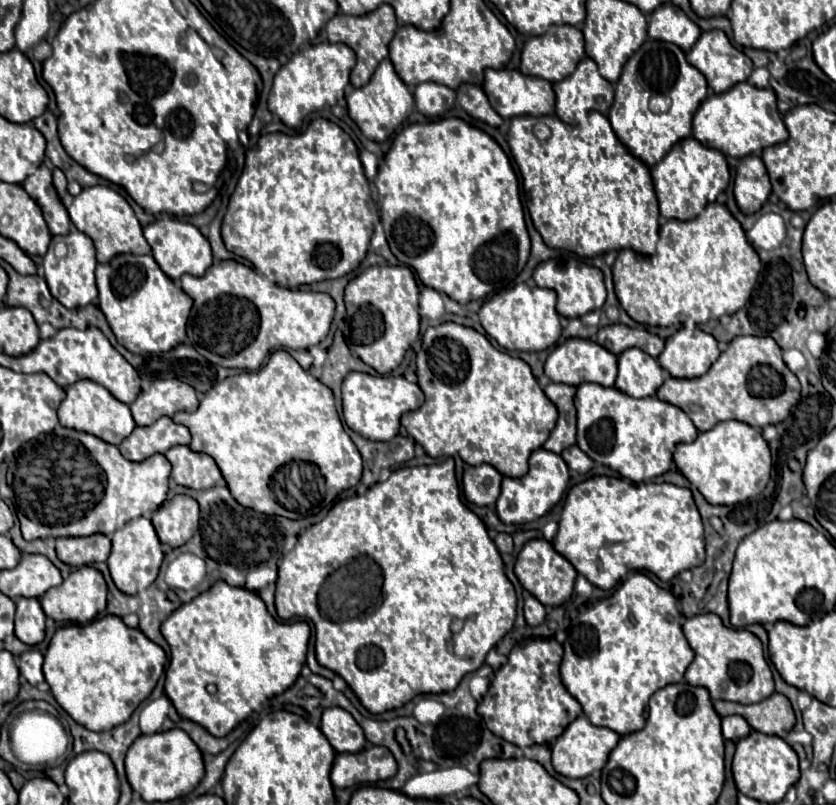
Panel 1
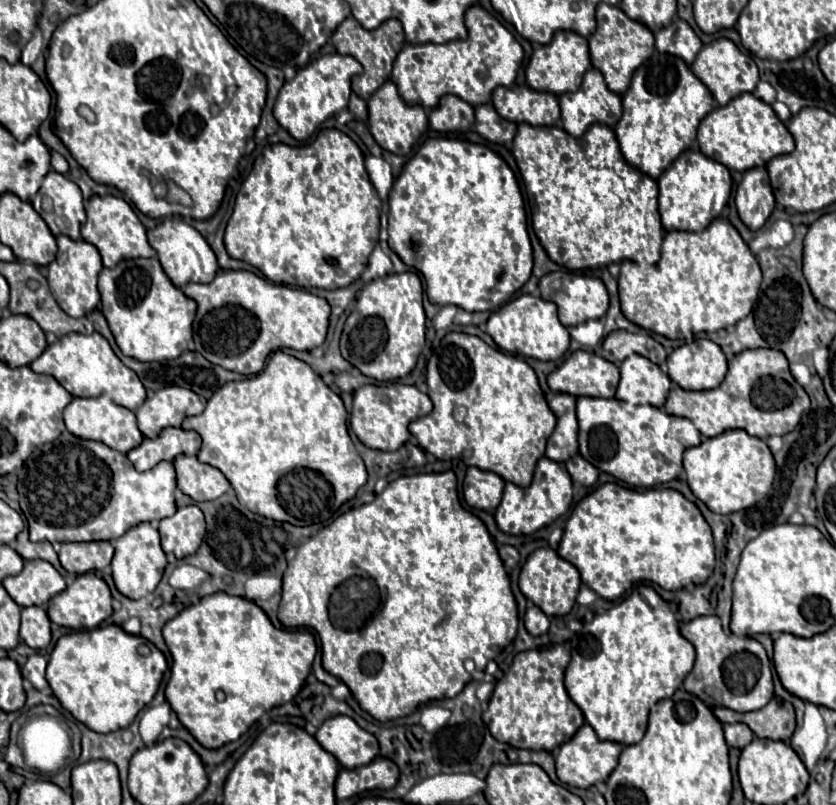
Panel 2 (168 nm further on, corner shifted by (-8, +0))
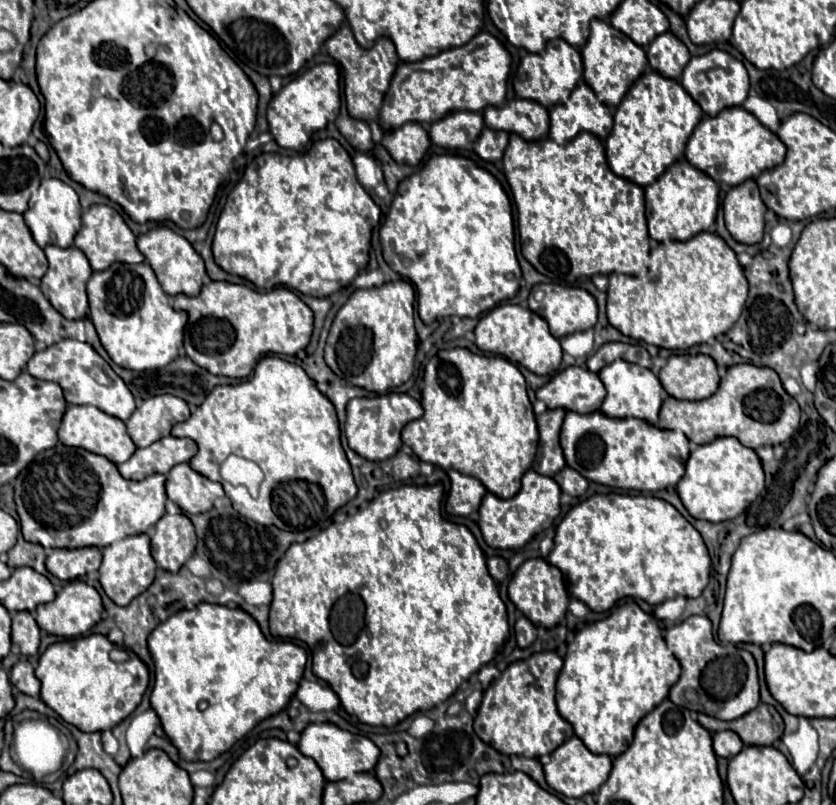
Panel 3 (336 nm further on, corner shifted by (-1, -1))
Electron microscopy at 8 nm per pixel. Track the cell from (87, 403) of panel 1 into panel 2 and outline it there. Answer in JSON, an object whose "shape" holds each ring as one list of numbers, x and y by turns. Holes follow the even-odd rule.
{"shape":[[106,395,100,397,74,397,72,403,64,409,64,423,66,429,82,439,94,439,94,441,102,441,108,447,120,451,120,453,128,453,130,449,138,447,142,441,142,433,136,425,136,415,126,409,116,405,112,399,108,399]]}

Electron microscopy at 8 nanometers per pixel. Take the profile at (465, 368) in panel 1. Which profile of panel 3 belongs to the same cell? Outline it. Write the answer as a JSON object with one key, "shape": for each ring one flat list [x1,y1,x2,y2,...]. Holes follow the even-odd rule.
{"shape":[[465,348,441,350,437,352,425,366,423,376,423,418,409,422,403,428,403,444,411,448,411,452,433,466,443,470,457,470,461,474,477,478,487,492,499,498,511,498,521,488,521,476,533,466,533,458,539,444,539,432,535,424,535,414,531,402,527,398,527,384,523,374,515,364,499,356,471,354]]}

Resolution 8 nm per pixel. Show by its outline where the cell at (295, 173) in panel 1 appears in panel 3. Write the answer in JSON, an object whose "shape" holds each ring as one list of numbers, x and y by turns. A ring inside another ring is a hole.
{"shape":[[337,140,313,142,307,152,295,156,261,154,227,196,217,220,213,258,225,272,241,276,261,290,287,286,305,296,327,298,349,286,357,272,369,264,371,225,378,226,381,215,381,208,359,184,351,156]]}

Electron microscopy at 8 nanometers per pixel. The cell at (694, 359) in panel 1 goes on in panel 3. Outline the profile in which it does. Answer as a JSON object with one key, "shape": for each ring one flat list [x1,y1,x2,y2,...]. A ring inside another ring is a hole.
{"shape":[[675,354,659,372,665,392,677,400,705,400,719,386,717,366,703,354]]}

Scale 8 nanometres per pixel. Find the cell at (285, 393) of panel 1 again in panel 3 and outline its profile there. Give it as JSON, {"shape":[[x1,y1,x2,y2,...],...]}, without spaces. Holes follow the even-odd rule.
{"shape":[[265,356,255,366,253,380,243,380,233,386,217,386,205,402,191,414,189,420,173,426,171,436,175,438,191,438,197,444,197,454,191,458,191,468,209,480,221,480,219,464,229,456,237,454,241,458,253,460,265,474,259,496,251,498,251,494,233,496,233,508,241,512,241,516,249,520,257,520,257,524,285,528,287,532,307,530,313,526,321,526,329,522,335,510,345,506,357,494,357,486,351,474,351,466,347,462,345,450,339,440,339,420,333,404,317,390,315,382,305,374,305,370,297,364,285,362,279,356]]}

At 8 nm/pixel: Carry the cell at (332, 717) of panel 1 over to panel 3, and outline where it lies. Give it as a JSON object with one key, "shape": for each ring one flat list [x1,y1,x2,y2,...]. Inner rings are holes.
{"shape":[[309,724,301,732,301,740,297,744,303,756,309,756,321,768,325,780,347,780,351,774,371,772,379,760,379,748,365,736,353,736,347,730,337,728,335,724]]}

